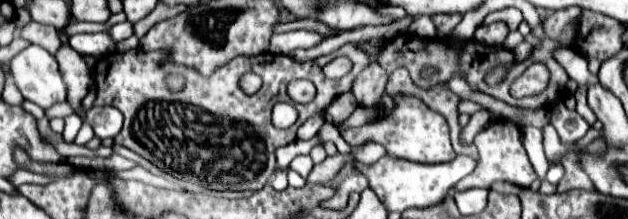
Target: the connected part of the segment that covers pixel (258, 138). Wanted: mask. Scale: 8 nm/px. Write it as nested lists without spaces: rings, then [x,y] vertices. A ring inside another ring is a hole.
[[[347,43],[329,55],[305,63],[297,63],[287,55],[273,53],[263,53],[259,57],[235,57],[235,61],[229,61],[223,65],[223,69],[217,69],[209,79],[199,77],[193,69],[179,67],[183,71],[173,75],[185,77],[185,87],[181,91],[171,91],[163,77],[169,75],[167,69],[177,69],[177,65],[167,63],[163,51],[113,51],[95,63],[93,79],[97,87],[97,99],[93,105],[117,107],[125,117],[125,125],[119,137],[115,137],[115,143],[145,157],[161,171],[177,179],[191,183],[195,181],[205,189],[259,191],[269,181],[271,173],[275,173],[275,149],[295,141],[295,133],[299,125],[307,121],[307,117],[323,113],[333,97],[351,89],[353,79],[367,67],[367,63],[367,55],[359,53],[355,43]],[[341,55],[351,59],[353,69],[341,79],[327,79],[323,65]],[[159,61],[163,61],[163,75],[159,75]],[[249,69],[263,79],[263,87],[255,95],[245,95],[239,89],[239,75]],[[293,79],[309,79],[315,83],[317,95],[307,105],[295,103],[299,111],[295,125],[289,129],[277,129],[271,123],[271,111],[277,103],[289,97],[287,85]]]

